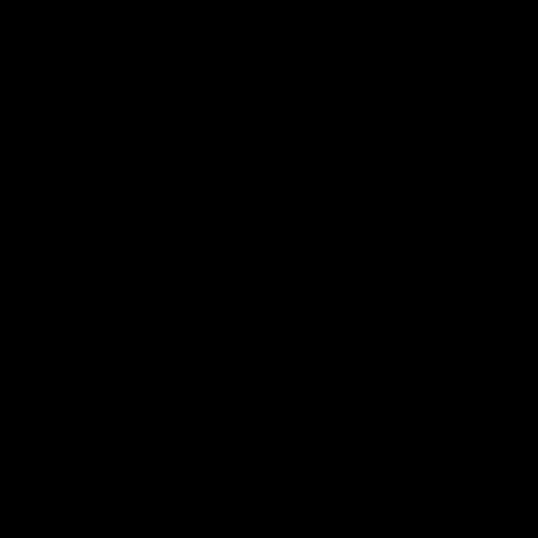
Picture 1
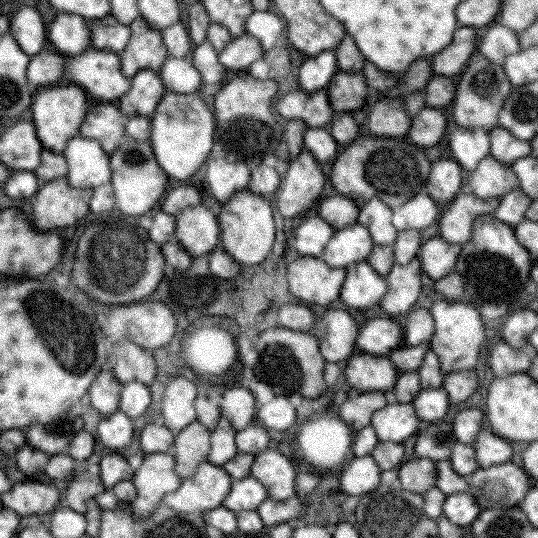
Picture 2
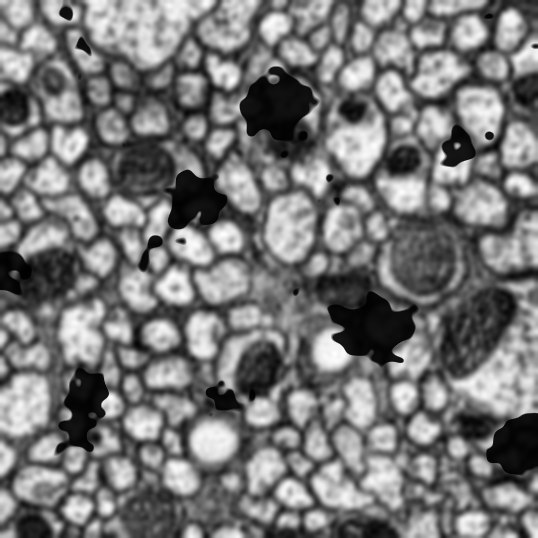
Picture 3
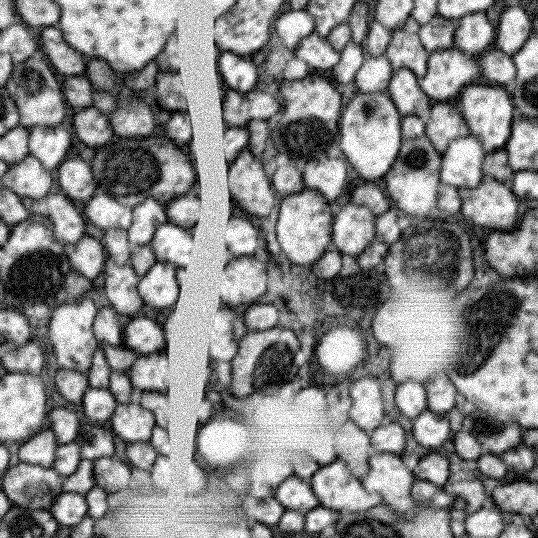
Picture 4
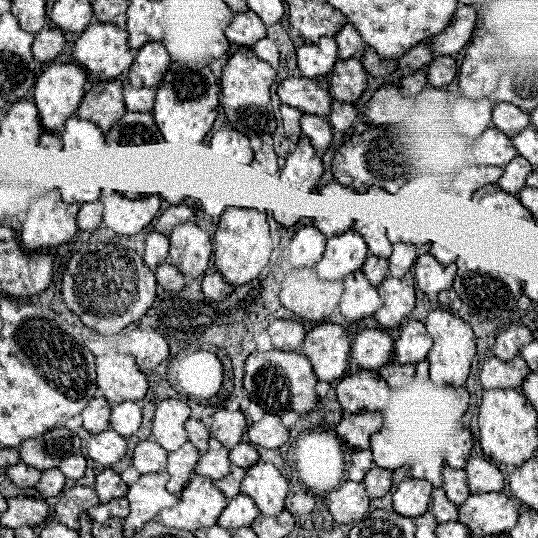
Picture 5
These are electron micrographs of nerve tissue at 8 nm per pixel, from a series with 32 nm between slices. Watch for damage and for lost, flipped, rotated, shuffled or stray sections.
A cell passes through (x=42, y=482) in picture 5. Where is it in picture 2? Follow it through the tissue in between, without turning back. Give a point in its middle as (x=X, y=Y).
(x=61, y=467)

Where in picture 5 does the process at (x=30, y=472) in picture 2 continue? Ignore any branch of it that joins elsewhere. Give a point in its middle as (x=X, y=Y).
(x=22, y=476)

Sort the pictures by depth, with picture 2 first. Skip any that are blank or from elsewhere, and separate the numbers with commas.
2, 4, 3, 5

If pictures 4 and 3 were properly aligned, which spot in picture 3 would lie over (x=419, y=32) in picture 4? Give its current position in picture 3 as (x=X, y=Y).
(x=408, y=32)

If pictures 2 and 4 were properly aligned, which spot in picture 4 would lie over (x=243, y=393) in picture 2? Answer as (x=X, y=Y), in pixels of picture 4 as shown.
(x=305, y=393)

